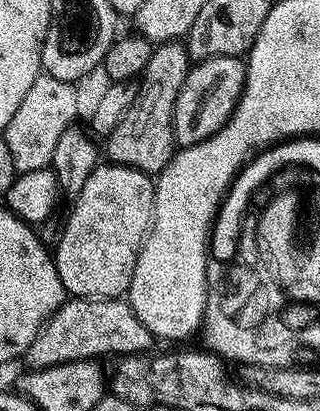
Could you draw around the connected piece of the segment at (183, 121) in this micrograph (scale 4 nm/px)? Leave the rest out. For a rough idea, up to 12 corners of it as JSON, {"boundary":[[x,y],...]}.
{"boundary":[[246,62],[191,64],[174,112],[179,146],[204,143],[242,98]]}

